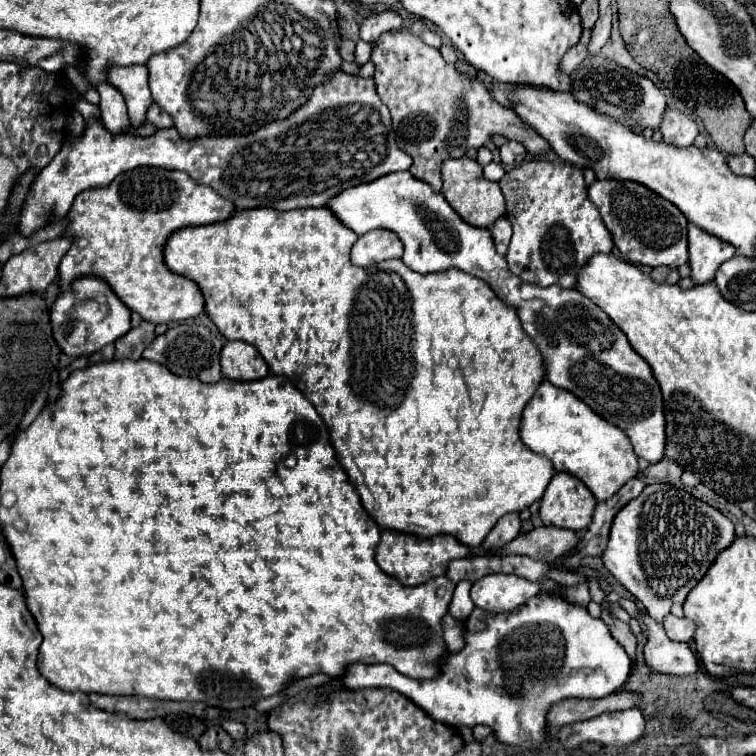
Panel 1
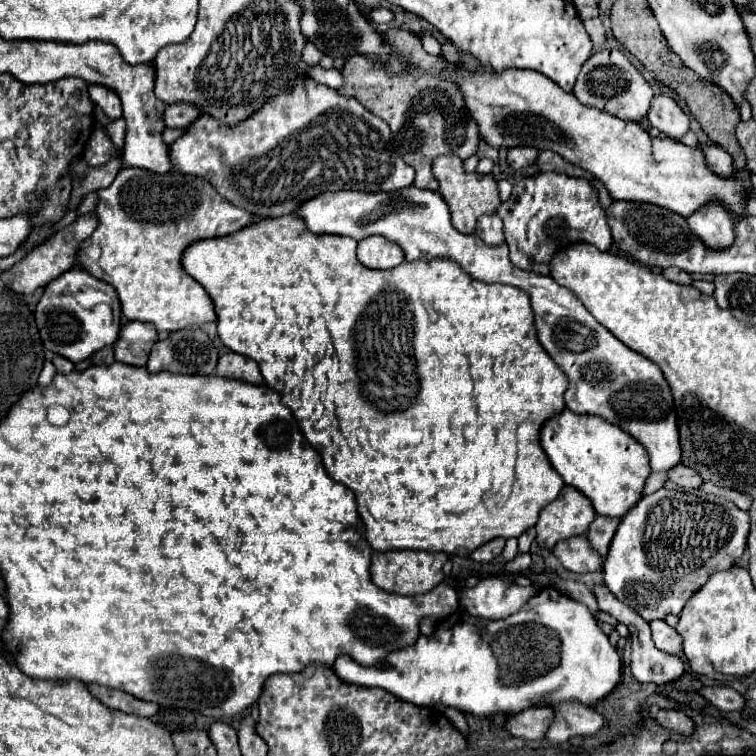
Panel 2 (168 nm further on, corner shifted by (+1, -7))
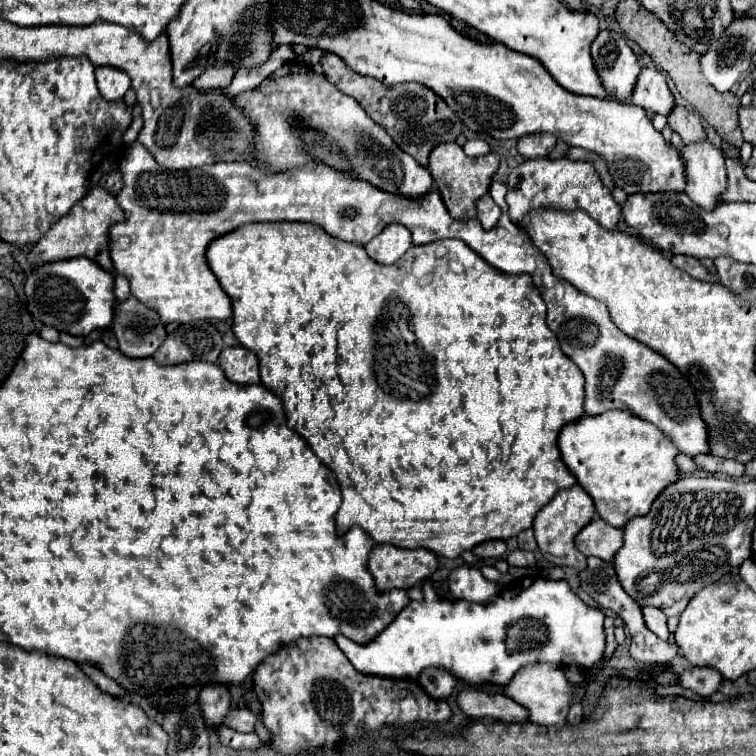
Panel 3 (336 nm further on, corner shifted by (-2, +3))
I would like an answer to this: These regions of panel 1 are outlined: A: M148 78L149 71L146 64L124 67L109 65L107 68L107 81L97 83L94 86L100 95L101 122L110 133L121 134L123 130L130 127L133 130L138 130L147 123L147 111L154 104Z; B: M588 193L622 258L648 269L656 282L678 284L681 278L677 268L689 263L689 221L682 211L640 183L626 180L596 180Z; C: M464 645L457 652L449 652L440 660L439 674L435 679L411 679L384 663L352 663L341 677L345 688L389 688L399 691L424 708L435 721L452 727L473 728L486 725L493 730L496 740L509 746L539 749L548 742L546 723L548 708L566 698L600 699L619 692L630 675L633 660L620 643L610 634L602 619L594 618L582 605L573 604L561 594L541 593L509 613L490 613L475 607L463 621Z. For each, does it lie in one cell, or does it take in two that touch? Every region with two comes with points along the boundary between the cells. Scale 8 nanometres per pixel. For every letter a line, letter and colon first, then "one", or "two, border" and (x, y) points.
A: two, border (106, 81), (123, 97), (131, 126)
B: two, border (676, 268), (658, 265), (649, 270)
C: one

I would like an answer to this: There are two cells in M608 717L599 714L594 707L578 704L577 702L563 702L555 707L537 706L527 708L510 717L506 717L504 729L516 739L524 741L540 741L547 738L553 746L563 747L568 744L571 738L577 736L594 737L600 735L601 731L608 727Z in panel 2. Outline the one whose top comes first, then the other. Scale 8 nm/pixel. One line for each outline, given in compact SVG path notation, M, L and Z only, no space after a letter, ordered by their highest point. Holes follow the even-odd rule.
M563 702L554 707L555 721L547 731L547 740L553 746L563 747L571 738L577 736L594 737L608 727L608 717L599 714L594 707Z
M537 706L506 717L504 729L516 739L540 741L547 737L547 731L554 721L554 707Z

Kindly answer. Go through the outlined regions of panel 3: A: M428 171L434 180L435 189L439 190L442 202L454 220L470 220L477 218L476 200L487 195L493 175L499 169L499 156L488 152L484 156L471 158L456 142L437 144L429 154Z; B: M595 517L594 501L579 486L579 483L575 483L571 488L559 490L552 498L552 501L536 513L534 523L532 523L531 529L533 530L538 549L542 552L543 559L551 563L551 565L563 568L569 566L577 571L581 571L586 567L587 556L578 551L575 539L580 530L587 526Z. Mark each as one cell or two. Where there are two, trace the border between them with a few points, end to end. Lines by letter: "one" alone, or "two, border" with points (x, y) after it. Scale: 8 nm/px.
A: one
B: one

